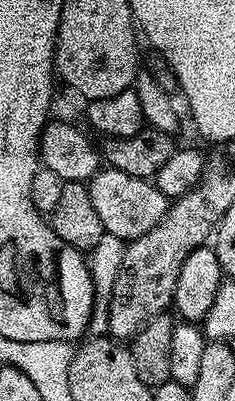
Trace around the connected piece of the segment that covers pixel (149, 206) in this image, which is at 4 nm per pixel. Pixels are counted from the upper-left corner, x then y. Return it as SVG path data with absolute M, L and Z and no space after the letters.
M111 166L101 167L87 181L90 202L101 220L105 233L113 235L125 242L136 240L142 234L154 230L158 222L168 212L169 197L158 190L151 179L143 180L130 174L122 174L122 170Z

